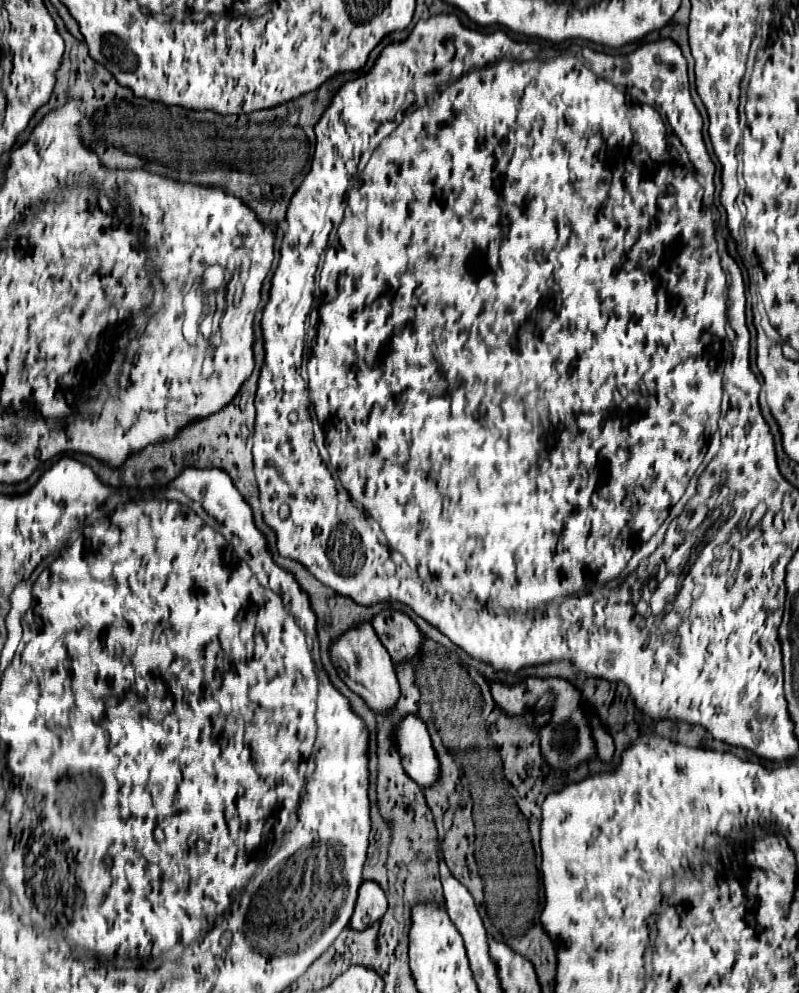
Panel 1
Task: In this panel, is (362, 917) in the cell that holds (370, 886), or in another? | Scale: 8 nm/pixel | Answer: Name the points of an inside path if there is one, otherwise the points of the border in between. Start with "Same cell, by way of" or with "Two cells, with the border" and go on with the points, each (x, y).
Same cell, by way of (368, 902)

